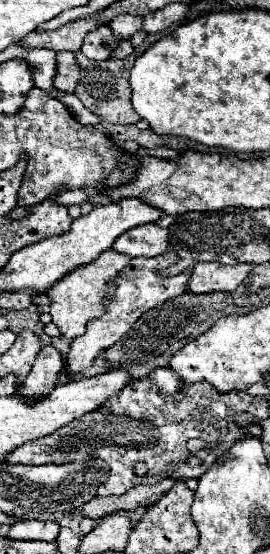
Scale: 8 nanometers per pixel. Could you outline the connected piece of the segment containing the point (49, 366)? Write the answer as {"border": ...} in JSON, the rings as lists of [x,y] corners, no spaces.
{"border":[[[43,346],[33,362],[29,376],[25,378],[19,396],[23,398],[41,398],[49,394],[61,376],[63,356],[55,346]]]}

